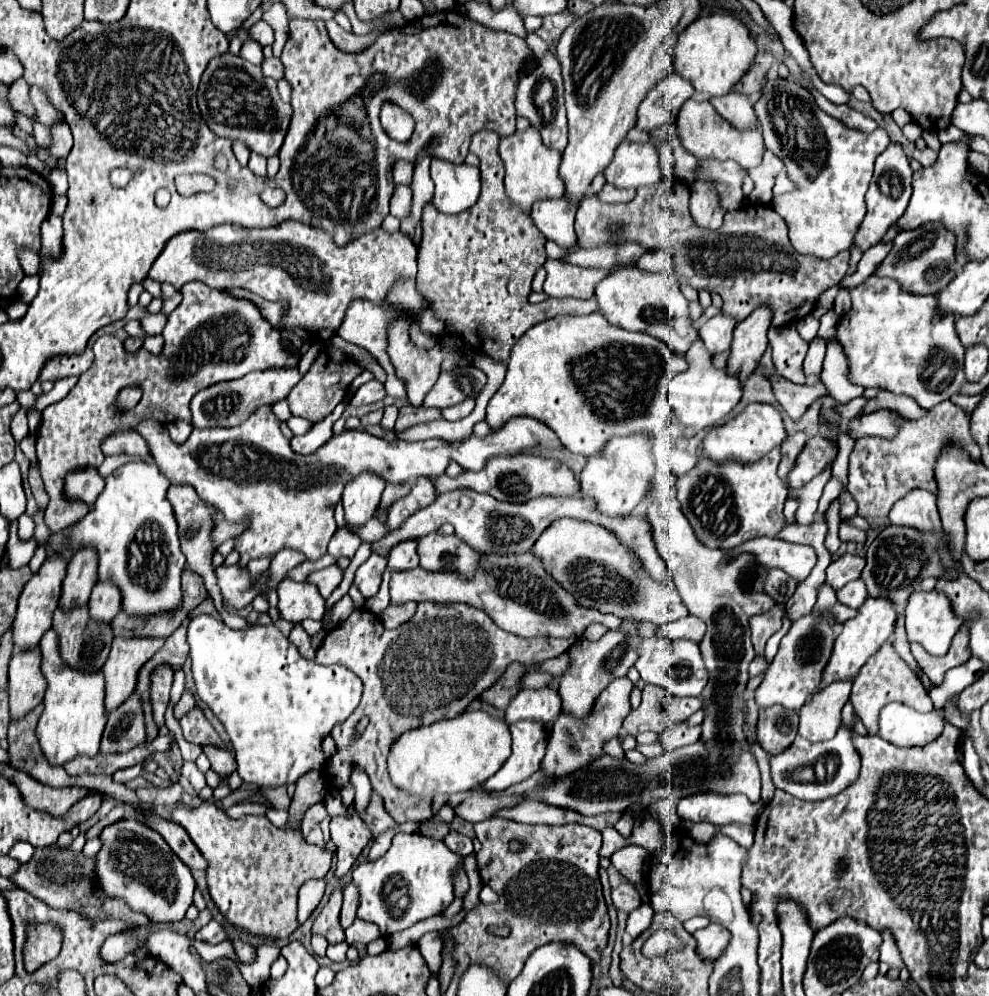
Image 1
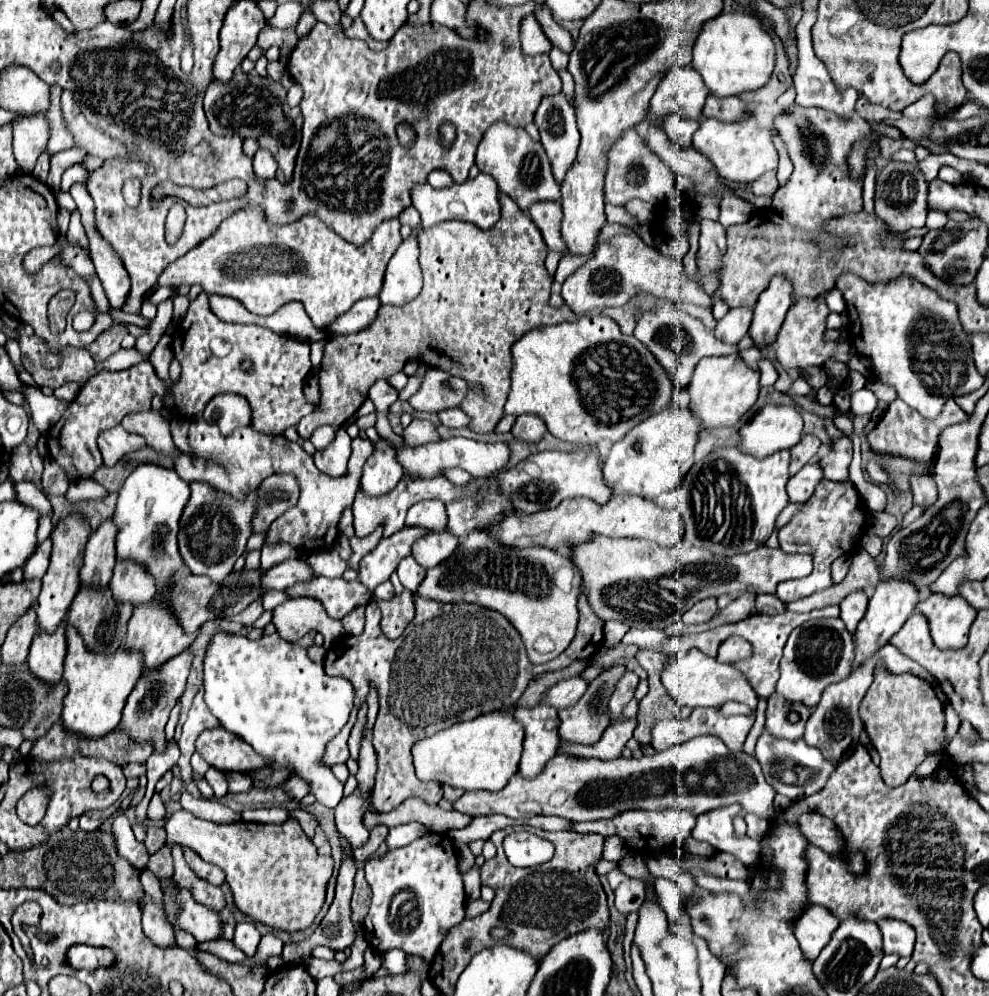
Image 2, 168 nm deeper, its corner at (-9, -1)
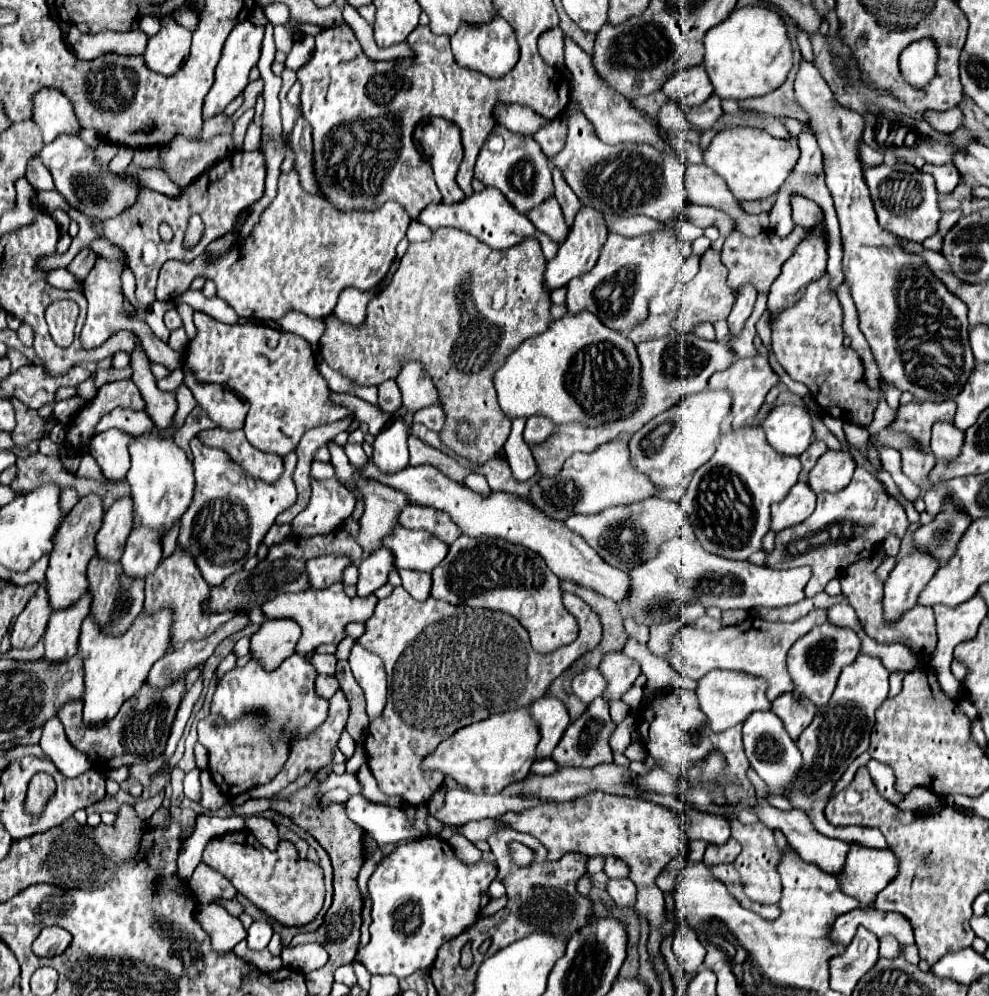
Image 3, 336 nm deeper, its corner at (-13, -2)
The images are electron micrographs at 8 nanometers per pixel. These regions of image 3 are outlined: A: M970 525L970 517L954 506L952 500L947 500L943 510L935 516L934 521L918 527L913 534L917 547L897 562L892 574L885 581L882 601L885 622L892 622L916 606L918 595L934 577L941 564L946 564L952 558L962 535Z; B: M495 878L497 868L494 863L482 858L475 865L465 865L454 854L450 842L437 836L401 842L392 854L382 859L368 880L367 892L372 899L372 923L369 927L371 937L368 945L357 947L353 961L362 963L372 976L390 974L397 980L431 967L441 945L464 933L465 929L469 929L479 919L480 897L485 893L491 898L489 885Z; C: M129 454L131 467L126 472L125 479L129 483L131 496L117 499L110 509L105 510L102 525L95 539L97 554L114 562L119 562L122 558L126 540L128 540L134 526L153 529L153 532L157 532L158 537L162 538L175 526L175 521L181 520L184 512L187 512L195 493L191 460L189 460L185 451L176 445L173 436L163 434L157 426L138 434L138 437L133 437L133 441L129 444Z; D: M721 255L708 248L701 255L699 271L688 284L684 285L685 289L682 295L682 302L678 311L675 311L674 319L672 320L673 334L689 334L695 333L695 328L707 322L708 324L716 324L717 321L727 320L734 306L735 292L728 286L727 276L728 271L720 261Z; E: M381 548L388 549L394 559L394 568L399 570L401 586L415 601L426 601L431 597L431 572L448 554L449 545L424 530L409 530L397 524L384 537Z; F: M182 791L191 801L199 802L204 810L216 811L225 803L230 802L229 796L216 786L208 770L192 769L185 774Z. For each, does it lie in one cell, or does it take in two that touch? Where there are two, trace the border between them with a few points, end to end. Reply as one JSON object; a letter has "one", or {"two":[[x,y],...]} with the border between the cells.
{"A":{"two":[[916,547],[926,551],[941,563]]},"B":"one","C":{"two":[[131,496],[132,519],[135,525]]},"D":"one","E":{"two":[[398,569],[407,568],[430,573]]},"F":{"two":[[201,771],[199,773],[199,784],[201,786],[199,801]]}}

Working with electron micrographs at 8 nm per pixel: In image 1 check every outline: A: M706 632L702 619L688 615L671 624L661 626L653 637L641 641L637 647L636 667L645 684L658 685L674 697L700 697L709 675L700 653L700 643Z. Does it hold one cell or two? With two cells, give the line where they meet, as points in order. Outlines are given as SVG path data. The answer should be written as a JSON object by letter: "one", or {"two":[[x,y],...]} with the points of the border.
{"A":{"two":[[655,636],[669,639],[684,637],[699,644]]}}

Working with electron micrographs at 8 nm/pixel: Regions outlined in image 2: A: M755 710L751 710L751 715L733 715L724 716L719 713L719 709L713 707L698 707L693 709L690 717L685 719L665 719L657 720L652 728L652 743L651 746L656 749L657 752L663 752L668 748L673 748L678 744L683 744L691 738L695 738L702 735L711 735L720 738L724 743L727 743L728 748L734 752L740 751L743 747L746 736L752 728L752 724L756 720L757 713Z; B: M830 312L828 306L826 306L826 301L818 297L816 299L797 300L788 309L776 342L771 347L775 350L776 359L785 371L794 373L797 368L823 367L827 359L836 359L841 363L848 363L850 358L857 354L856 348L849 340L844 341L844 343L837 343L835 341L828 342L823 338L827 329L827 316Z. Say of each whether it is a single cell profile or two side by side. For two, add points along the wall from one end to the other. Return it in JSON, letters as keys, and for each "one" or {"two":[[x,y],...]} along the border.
{"A":"one","B":"one"}

